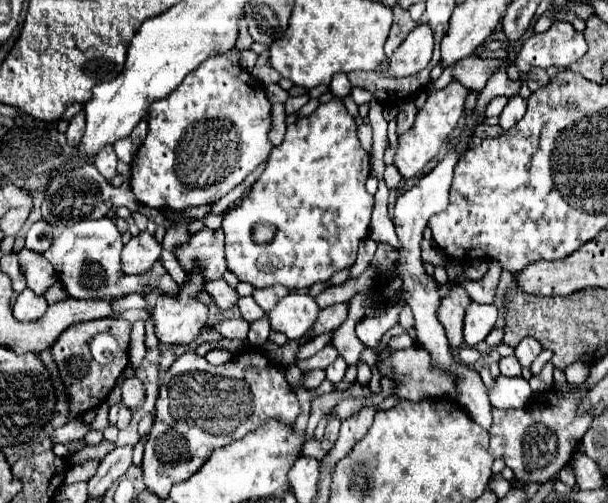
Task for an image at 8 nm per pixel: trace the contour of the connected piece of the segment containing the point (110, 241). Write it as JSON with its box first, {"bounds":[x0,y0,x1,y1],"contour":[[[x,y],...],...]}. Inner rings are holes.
{"bounds":[43,218,178,300],"contour":[[[101,218],[101,220],[81,220],[79,224],[73,226],[55,226],[53,228],[53,244],[51,248],[43,254],[55,268],[59,282],[63,284],[63,288],[67,290],[67,294],[71,298],[77,300],[89,300],[89,298],[115,298],[115,296],[125,296],[131,292],[141,292],[143,296],[151,294],[151,292],[165,292],[176,296],[178,294],[178,285],[175,280],[169,276],[169,272],[163,268],[161,262],[157,262],[149,272],[145,272],[143,276],[127,276],[121,272],[121,234],[115,226],[115,222],[111,218]],[[91,264],[99,264],[101,266],[101,276],[103,282],[97,288],[89,286],[89,280],[83,276],[77,276],[77,268],[87,268]]]}

